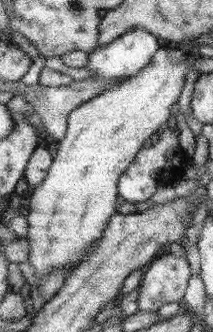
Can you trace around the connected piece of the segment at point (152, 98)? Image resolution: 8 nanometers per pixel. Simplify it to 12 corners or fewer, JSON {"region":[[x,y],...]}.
{"region":[[159,48],[73,110],[27,196],[36,283],[78,266],[190,66]]}

